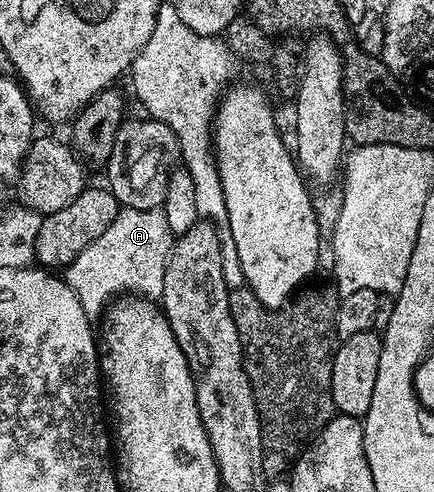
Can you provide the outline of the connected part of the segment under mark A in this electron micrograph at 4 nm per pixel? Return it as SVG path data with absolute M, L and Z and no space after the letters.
M122 208L115 215L111 227L107 227L107 231L103 231L103 235L99 235L99 239L88 245L64 270L63 279L79 295L83 311L91 319L97 319L101 312L102 316L115 295L160 298L163 291L163 275L167 271L174 240L173 231L160 208Z

